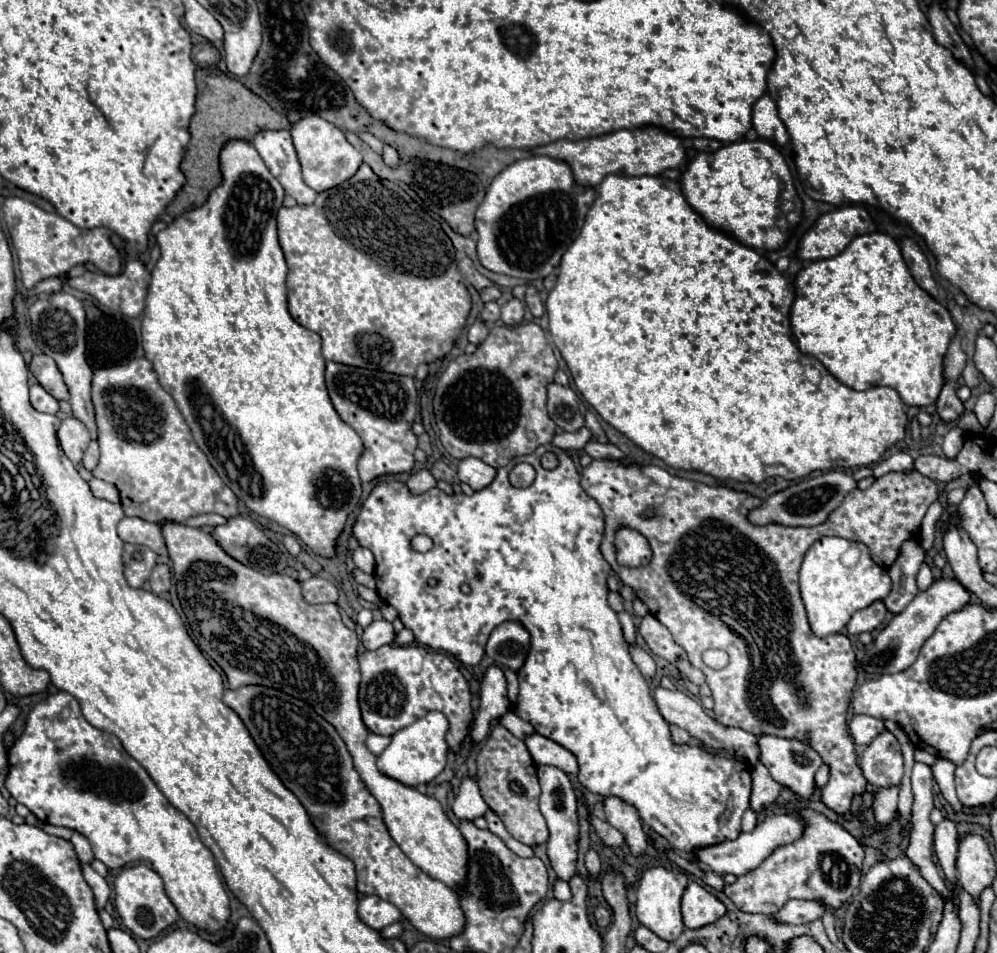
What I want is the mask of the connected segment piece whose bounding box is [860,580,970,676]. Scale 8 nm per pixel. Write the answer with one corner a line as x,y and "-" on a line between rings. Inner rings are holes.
936,580
928,590
918,592
918,596
892,618
892,622
880,630
880,634
874,640
874,656
872,652
866,652
860,660
860,668
868,674
894,674
906,670
918,656
920,646
934,634
936,626
942,618
946,618
950,612
960,610
970,600
968,590
958,580

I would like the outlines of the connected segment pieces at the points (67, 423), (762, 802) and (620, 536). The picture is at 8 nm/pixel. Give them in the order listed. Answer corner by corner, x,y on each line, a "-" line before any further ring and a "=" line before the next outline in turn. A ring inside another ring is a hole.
70,416
70,418
62,420
62,424
58,428
58,440
60,440
60,446
62,446
64,454
72,462
80,462
84,450
90,444
90,434
78,418
=
756,764
752,770
752,796
750,796
750,808
754,812
764,810
768,804
772,804
778,794
784,790
780,782
776,782
764,764
=
628,528
616,534
616,554
622,566
644,566
652,556
646,538

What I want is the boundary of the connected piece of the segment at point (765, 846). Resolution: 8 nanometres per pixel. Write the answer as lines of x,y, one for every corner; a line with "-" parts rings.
776,814
776,816
770,816
766,818
762,824
758,824
754,828
754,832
750,834
740,834
736,840
726,840
726,842
720,842
720,844
714,844
714,846
706,846
706,848
696,848
694,854
696,854
696,860
704,866
708,866
710,870
714,870
716,874
724,876
724,874
734,874
734,876
742,876
750,870
754,870
768,854
772,854
772,850
776,846
782,846
782,844
788,844
788,842
794,842
796,838
800,838
802,834
802,820
792,816
792,814

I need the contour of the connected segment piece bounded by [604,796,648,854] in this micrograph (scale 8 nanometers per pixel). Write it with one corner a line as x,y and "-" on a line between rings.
606,796
604,812
606,812
606,822
624,834
626,844
630,846
632,854
644,854
648,840
642,830
642,820
640,820
638,810
632,804
624,802
622,798

